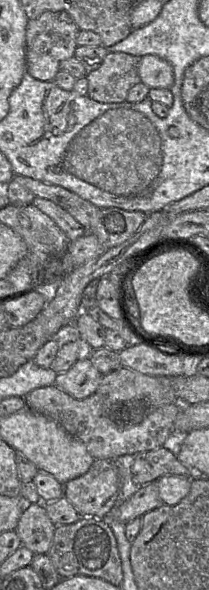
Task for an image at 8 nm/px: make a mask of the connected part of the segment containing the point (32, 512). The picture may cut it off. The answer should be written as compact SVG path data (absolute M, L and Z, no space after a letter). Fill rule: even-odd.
M30 504L19 518L16 533L22 545L34 554L47 554L51 547L55 525L47 515L45 504Z

